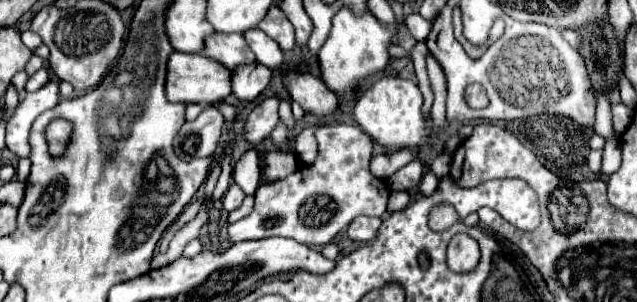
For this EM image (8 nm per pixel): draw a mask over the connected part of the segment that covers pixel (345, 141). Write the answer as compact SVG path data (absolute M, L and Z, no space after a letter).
M328 124L318 128L318 156L312 164L300 166L284 180L264 184L256 190L254 210L228 226L232 242L260 240L268 236L294 238L302 244L328 244L344 226L358 216L382 216L390 188L370 172L374 142L358 126Z

